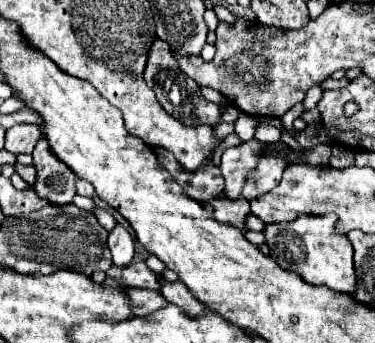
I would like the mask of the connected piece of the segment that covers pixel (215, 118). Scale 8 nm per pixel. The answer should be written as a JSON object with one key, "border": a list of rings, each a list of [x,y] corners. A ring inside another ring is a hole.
{"border":[[[155,39],[151,49],[149,49],[149,61],[147,61],[147,67],[145,67],[145,81],[155,91],[159,103],[163,105],[163,109],[171,117],[181,121],[183,125],[187,125],[187,127],[197,127],[197,125],[215,127],[215,125],[219,125],[223,121],[221,119],[223,109],[219,105],[215,105],[215,103],[209,103],[201,95],[201,87],[179,69],[177,61],[171,57],[169,45],[165,41],[161,41],[161,39]]]}

